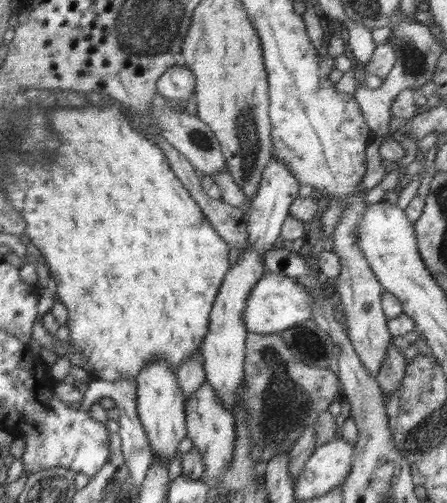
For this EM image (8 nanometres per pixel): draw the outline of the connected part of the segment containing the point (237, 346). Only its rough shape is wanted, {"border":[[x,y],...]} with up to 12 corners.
{"border":[[271,156],[244,212],[247,242],[200,342],[204,380],[229,412],[243,381],[242,321],[263,253],[299,183]]}

